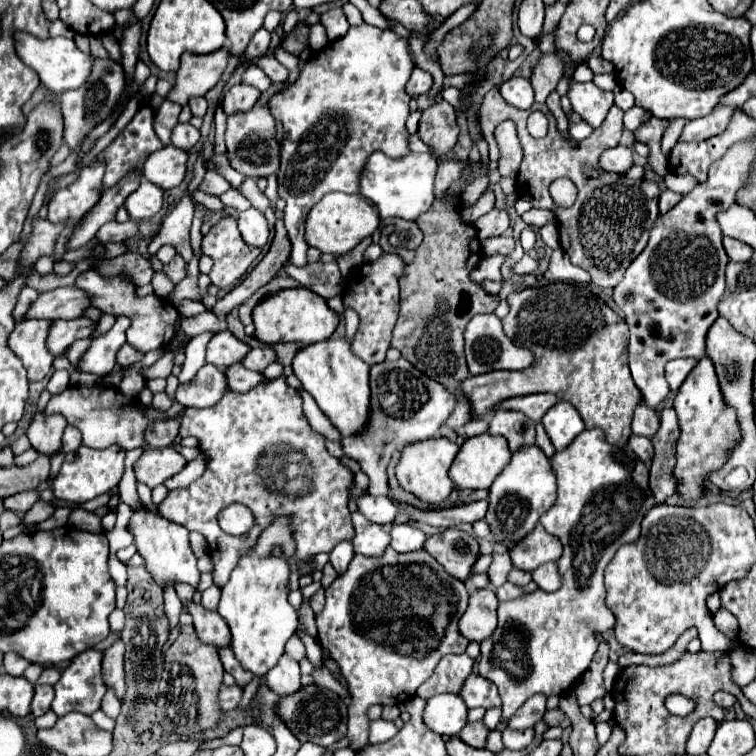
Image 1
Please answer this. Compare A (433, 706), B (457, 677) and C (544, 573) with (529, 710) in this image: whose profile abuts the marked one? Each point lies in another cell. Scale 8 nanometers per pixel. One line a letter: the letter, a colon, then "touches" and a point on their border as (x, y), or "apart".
A: apart
B: apart
C: apart

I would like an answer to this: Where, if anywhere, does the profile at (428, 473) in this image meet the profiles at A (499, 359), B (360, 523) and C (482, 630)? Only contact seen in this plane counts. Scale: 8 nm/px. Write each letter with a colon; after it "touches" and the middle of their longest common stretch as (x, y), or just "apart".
A: apart
B: apart
C: apart

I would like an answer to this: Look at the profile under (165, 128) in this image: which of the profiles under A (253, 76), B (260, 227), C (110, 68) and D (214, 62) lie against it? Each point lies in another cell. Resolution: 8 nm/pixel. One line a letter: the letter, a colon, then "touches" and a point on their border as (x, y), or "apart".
A: apart
B: apart
C: apart
D: touches (173, 101)

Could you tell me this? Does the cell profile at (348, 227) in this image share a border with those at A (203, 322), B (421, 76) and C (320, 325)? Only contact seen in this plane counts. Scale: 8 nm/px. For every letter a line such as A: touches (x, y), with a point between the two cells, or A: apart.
A: apart
B: apart
C: apart

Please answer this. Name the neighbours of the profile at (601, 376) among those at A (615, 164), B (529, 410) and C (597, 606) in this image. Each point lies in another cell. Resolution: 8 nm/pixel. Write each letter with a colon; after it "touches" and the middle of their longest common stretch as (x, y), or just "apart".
A: apart
B: touches (530, 394)
C: touches (605, 436)

